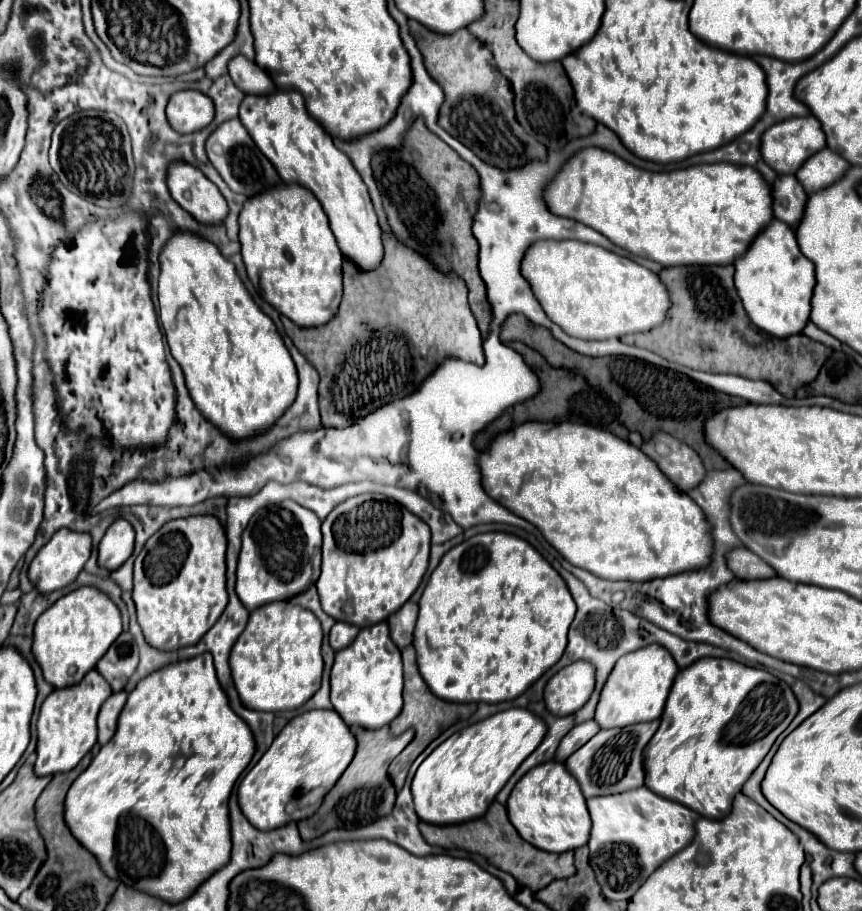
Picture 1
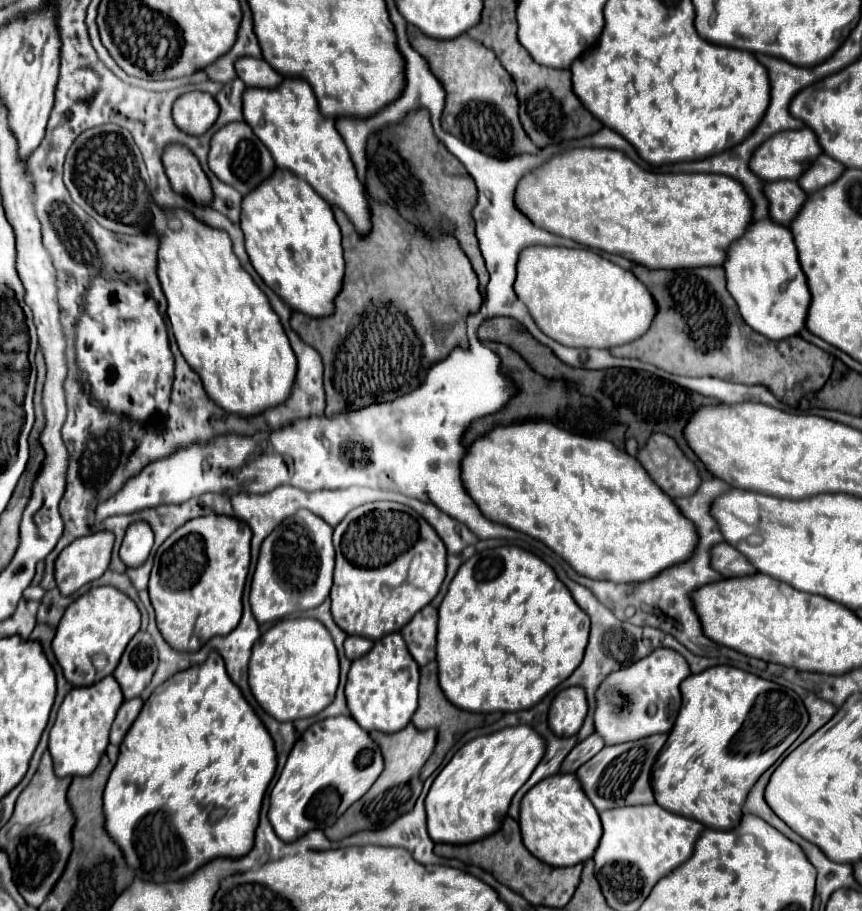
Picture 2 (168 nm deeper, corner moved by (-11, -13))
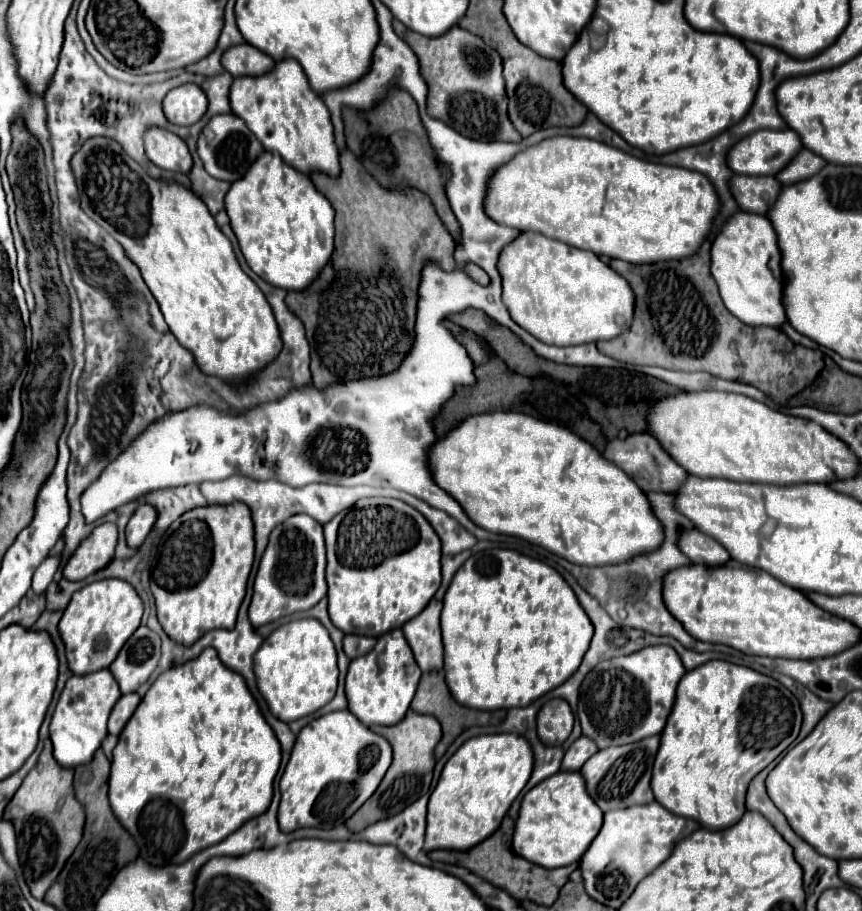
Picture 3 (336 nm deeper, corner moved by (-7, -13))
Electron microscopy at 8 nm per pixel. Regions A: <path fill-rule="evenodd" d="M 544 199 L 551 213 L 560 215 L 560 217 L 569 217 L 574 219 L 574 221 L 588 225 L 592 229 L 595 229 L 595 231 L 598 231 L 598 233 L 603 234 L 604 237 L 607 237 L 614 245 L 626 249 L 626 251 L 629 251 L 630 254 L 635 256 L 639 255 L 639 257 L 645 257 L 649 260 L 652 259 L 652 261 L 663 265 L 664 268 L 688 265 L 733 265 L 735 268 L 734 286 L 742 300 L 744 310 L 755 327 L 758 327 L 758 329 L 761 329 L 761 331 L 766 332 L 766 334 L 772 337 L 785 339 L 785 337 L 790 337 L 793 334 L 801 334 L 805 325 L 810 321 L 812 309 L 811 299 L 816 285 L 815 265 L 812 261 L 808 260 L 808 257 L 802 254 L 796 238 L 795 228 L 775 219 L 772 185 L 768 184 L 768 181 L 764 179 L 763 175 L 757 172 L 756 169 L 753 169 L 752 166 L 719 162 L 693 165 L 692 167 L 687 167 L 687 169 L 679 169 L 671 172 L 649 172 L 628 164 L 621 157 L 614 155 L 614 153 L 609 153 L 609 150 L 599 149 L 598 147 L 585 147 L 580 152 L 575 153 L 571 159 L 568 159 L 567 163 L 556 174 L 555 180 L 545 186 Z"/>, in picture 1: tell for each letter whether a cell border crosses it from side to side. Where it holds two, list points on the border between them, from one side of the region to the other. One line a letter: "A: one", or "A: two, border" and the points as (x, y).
A: two, border (775, 219), (767, 225), (747, 250), (732, 264)

